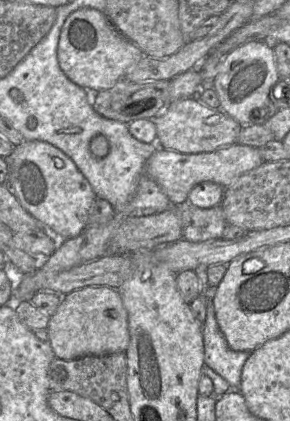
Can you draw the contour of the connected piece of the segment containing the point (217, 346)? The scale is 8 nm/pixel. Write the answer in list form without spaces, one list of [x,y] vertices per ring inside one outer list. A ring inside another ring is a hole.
[[[209,284],[206,320],[202,327],[204,365],[225,379],[232,389],[238,390],[243,366],[251,352],[234,351],[228,346],[216,320],[212,302],[214,292],[215,287]]]

